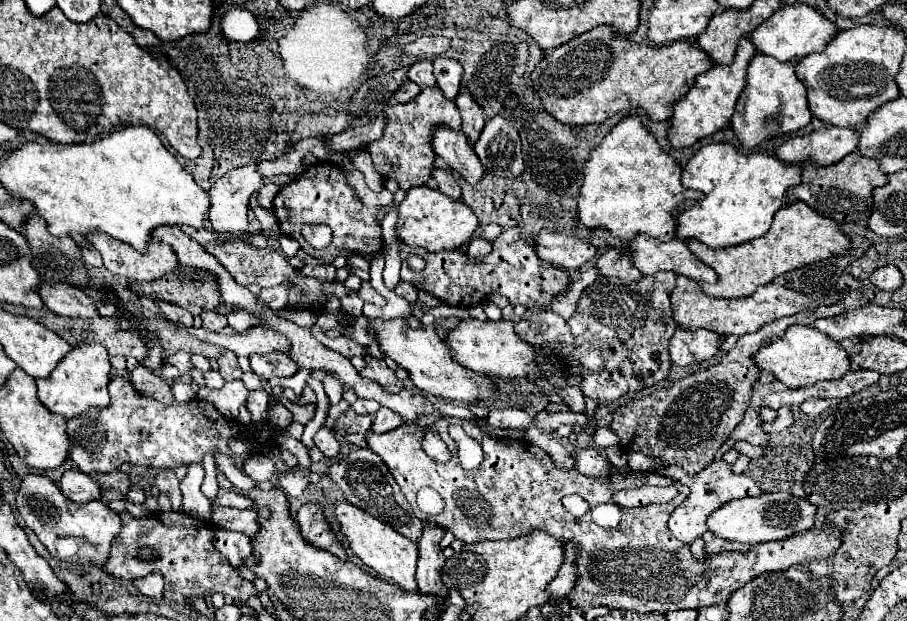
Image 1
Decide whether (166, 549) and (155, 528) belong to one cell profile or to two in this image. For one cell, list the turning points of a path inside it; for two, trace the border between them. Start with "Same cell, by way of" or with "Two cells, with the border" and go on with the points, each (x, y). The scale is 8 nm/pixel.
Same cell, by way of (165, 539)

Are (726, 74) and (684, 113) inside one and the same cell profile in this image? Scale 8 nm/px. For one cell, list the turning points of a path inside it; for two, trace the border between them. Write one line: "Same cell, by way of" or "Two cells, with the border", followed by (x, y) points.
Same cell, by way of (708, 98), (690, 118)

